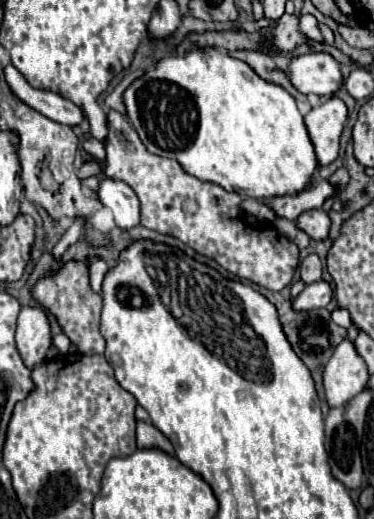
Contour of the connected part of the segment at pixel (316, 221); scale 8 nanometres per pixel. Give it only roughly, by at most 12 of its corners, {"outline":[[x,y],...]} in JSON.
{"outline":[[308,210],[296,226],[312,240],[326,240],[330,218],[322,210]]}

